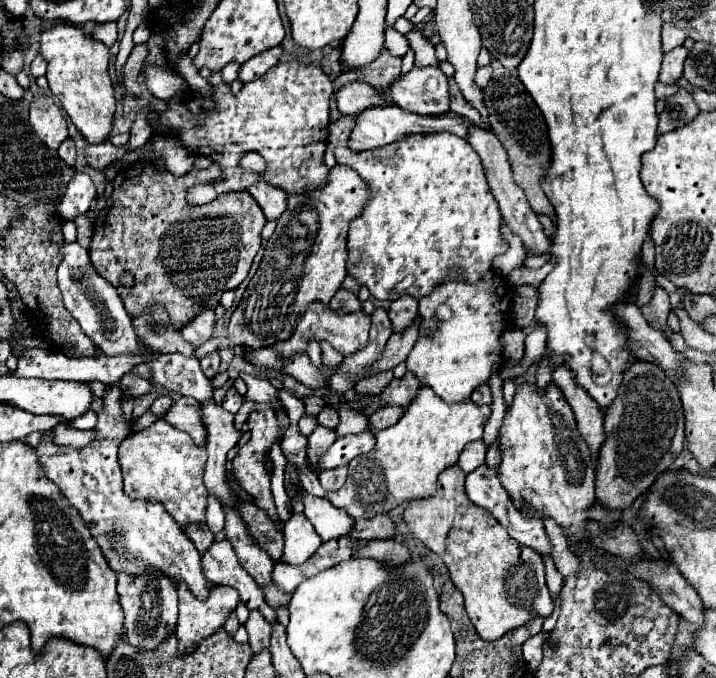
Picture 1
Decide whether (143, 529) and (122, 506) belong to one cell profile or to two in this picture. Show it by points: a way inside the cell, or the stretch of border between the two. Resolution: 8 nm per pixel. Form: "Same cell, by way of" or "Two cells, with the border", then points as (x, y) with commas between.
Same cell, by way of (131, 516)

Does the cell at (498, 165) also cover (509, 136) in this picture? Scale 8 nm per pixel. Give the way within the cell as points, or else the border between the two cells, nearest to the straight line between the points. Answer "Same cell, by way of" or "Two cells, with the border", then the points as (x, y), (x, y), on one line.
Two cells, with the border (491, 131), (506, 149), (513, 172), (513, 179), (525, 192), (530, 206), (538, 215)

